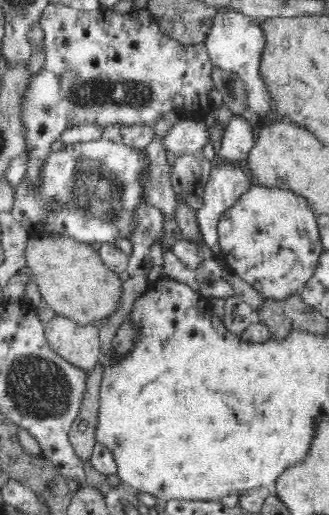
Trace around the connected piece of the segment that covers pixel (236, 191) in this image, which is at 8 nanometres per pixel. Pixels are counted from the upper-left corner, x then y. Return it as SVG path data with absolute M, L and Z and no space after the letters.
M214 161L211 164L210 179L206 184L206 204L196 212L200 233L214 256L222 256L218 237L218 224L248 190L253 188L250 175L240 162Z

